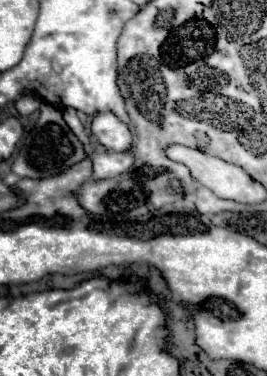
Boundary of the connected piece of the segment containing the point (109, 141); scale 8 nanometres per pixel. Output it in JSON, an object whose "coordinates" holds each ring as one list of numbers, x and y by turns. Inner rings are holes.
{"coordinates":[[96,114,92,120,92,134,112,152,128,152,132,148,130,128,114,114]]}

